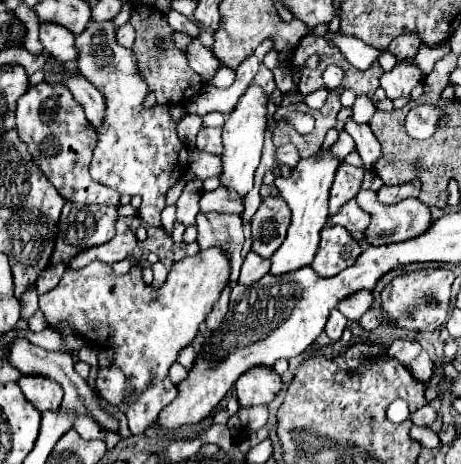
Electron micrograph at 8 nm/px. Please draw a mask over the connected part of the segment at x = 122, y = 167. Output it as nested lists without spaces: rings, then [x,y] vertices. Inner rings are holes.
[[[105,21],[105,23],[89,23],[89,27],[79,35],[79,37],[75,37],[75,49],[77,49],[77,53],[79,53],[79,59],[77,59],[77,69],[79,69],[79,73],[85,77],[85,79],[89,79],[103,95],[105,95],[105,99],[107,99],[107,109],[105,109],[105,123],[101,123],[101,127],[97,129],[97,135],[99,135],[99,143],[97,143],[97,147],[95,147],[95,151],[93,151],[93,161],[91,161],[91,177],[95,179],[95,181],[99,181],[101,185],[107,185],[107,187],[111,187],[111,189],[115,189],[117,193],[127,193],[127,195],[141,195],[143,197],[143,203],[141,203],[141,207],[139,207],[139,217],[147,223],[147,225],[153,225],[153,227],[161,227],[161,211],[165,209],[165,197],[167,197],[167,191],[185,175],[185,171],[187,171],[187,165],[183,165],[181,167],[181,163],[179,163],[179,153],[181,153],[181,149],[183,149],[183,153],[185,153],[185,147],[183,147],[183,141],[177,137],[177,123],[171,119],[171,115],[169,115],[169,107],[165,107],[165,105],[155,105],[155,107],[151,107],[151,109],[145,109],[143,107],[143,101],[145,101],[145,97],[149,95],[149,87],[147,87],[147,83],[141,79],[141,75],[139,75],[139,71],[137,71],[137,59],[135,59],[135,55],[133,55],[133,51],[131,49],[125,49],[125,47],[121,47],[121,45],[117,45],[117,41],[115,41],[115,25],[111,23],[111,21]]]

